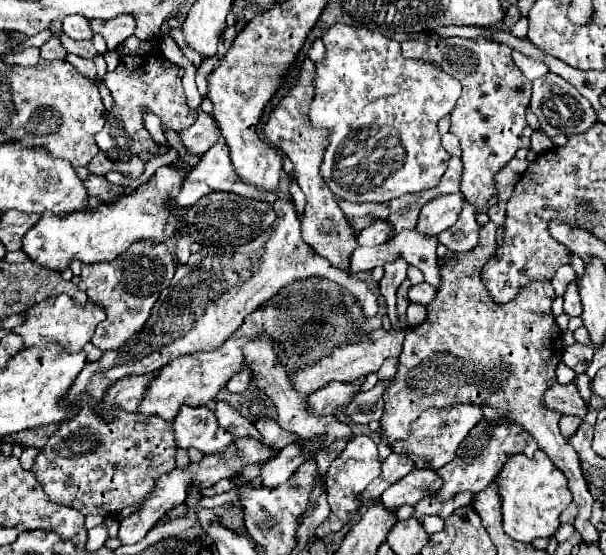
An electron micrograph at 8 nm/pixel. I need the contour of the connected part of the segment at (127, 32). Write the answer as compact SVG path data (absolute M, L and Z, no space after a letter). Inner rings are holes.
M116 16L112 20L92 20L90 26L94 32L104 36L108 50L114 50L118 44L122 44L126 38L134 34L136 20L134 16Z

